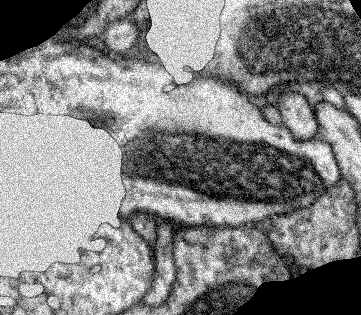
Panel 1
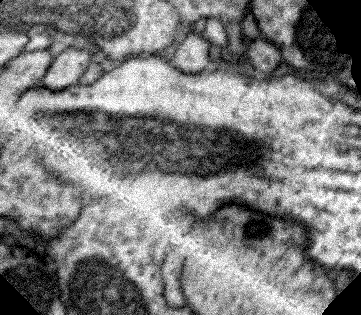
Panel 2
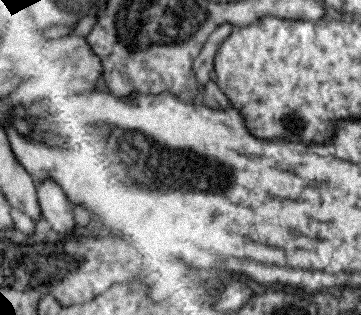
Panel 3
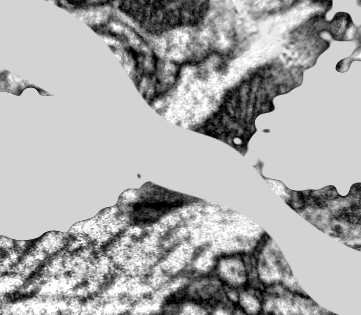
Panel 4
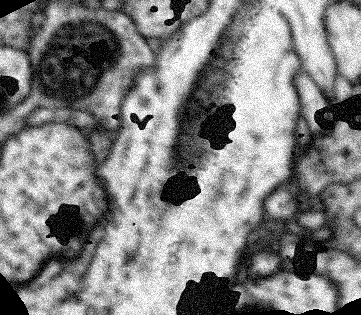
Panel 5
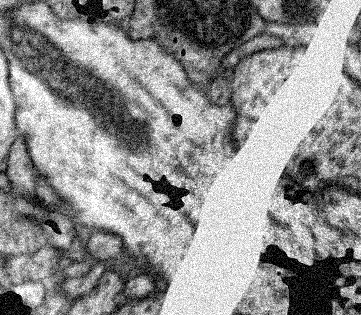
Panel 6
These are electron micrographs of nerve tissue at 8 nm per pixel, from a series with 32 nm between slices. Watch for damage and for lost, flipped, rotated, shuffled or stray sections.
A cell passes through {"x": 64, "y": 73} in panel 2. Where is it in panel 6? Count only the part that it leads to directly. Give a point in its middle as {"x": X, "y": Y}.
{"x": 20, "y": 175}

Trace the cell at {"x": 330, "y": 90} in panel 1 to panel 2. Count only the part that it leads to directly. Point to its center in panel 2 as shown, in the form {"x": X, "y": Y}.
{"x": 39, "y": 40}

